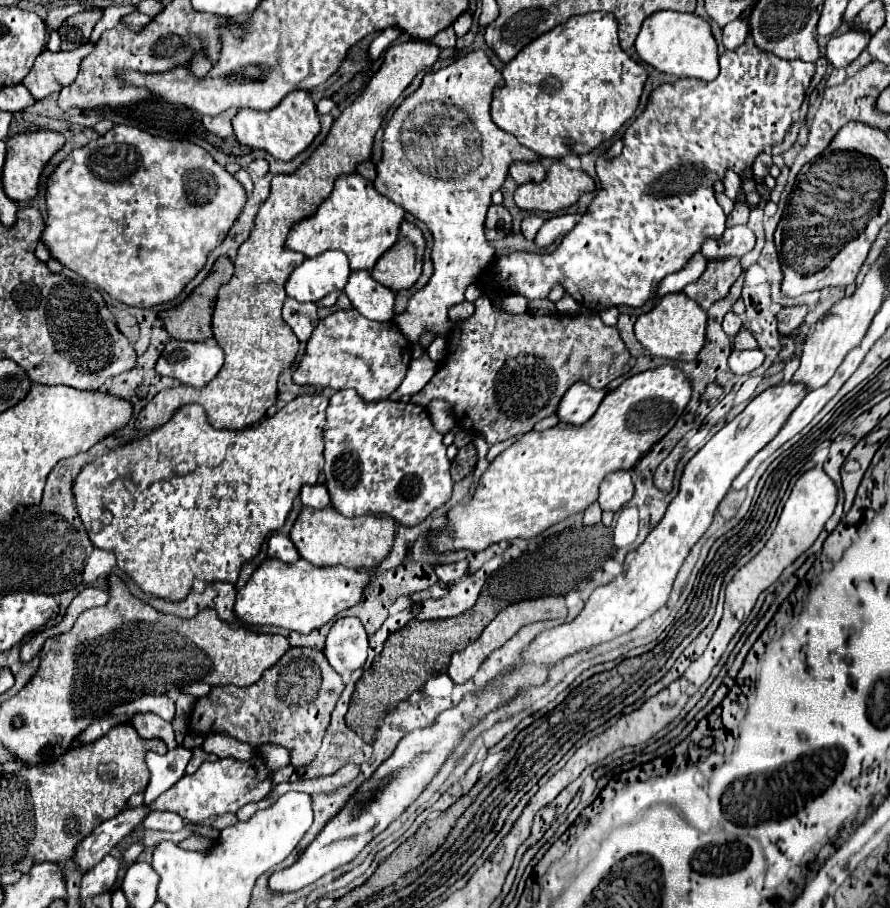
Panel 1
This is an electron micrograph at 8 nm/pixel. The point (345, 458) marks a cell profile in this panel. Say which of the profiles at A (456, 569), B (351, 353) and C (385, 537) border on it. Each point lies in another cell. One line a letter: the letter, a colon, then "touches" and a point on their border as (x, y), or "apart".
A: apart
B: touches (361, 396)
C: touches (361, 516)

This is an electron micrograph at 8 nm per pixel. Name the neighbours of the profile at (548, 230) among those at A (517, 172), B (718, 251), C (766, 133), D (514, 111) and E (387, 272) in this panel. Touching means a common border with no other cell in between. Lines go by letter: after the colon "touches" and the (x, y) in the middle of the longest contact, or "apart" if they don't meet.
A: apart
B: apart
C: touches (571, 228)
D: apart
E: apart

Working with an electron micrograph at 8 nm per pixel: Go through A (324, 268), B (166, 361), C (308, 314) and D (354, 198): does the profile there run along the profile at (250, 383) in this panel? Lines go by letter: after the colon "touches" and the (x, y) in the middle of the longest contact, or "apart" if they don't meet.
A: touches (291, 274)
B: touches (217, 372)
C: touches (287, 323)
D: touches (311, 215)

